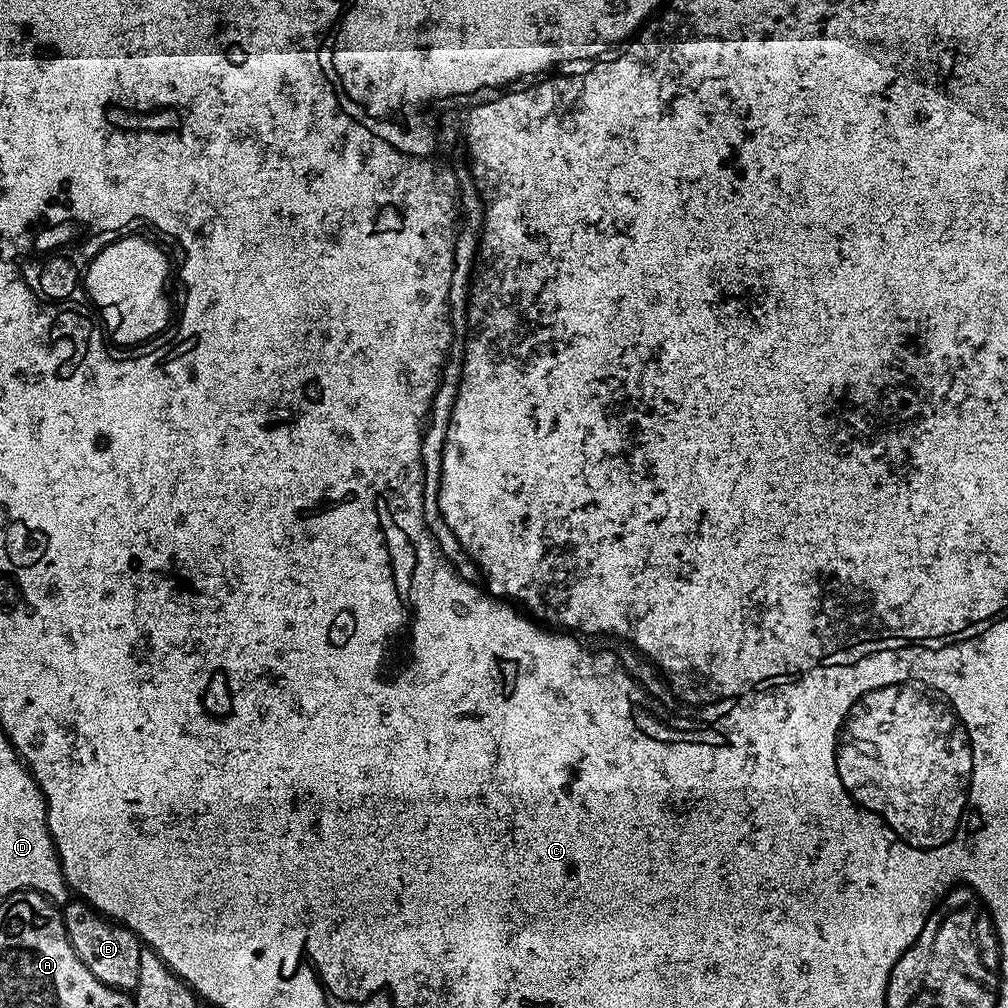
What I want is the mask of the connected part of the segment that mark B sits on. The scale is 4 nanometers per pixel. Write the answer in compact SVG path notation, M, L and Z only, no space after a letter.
M79 898L69 899L68 903L63 905L62 915L66 934L86 970L111 988L119 988L120 991L131 993L138 986L138 973L142 963L142 950L145 945L140 937L134 934L124 924L118 924L108 916L103 916L96 908L90 907L85 900Z

